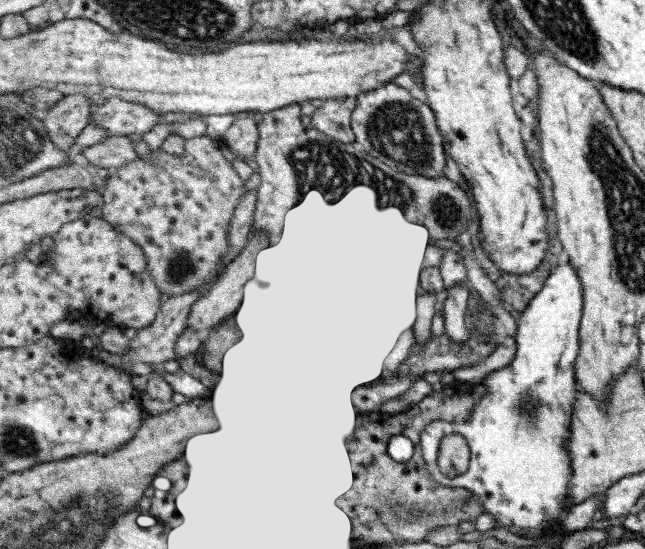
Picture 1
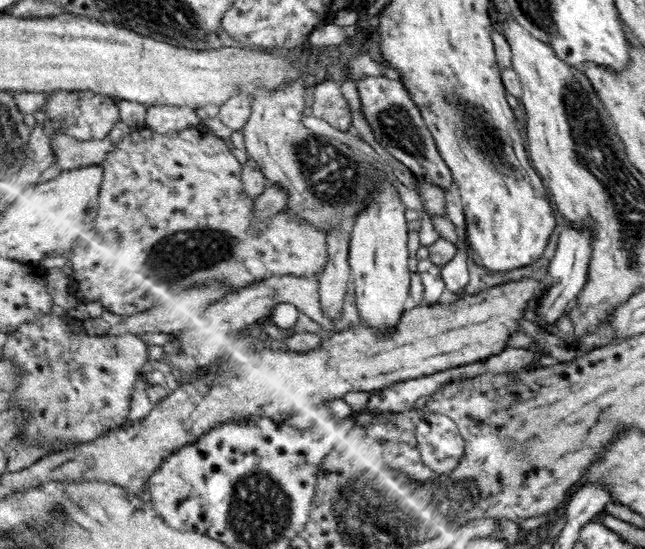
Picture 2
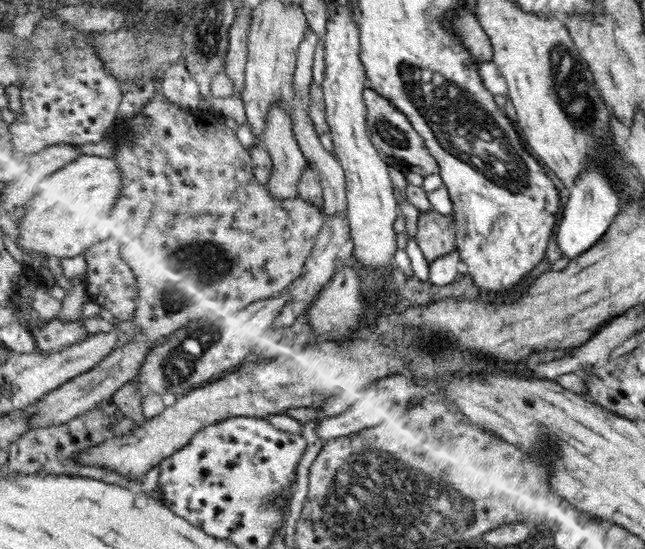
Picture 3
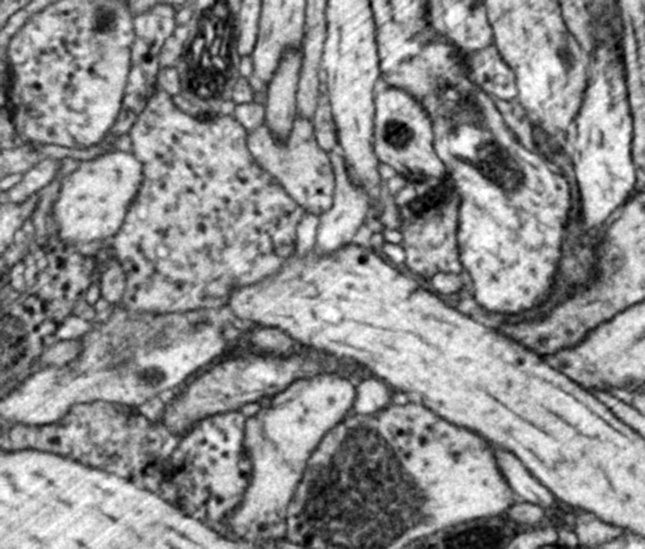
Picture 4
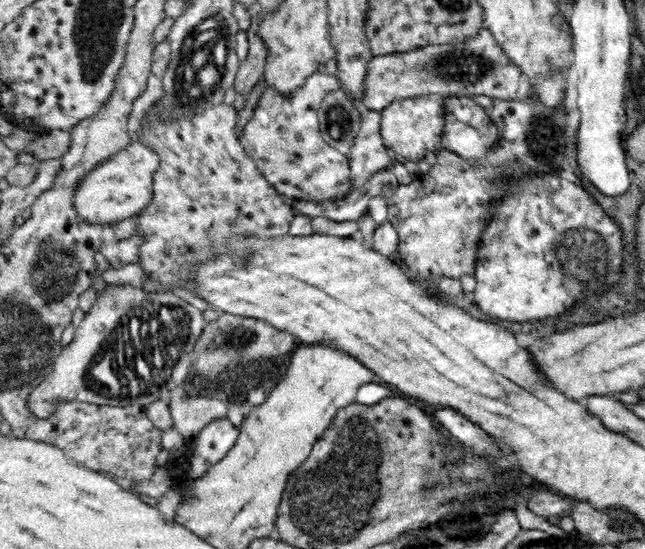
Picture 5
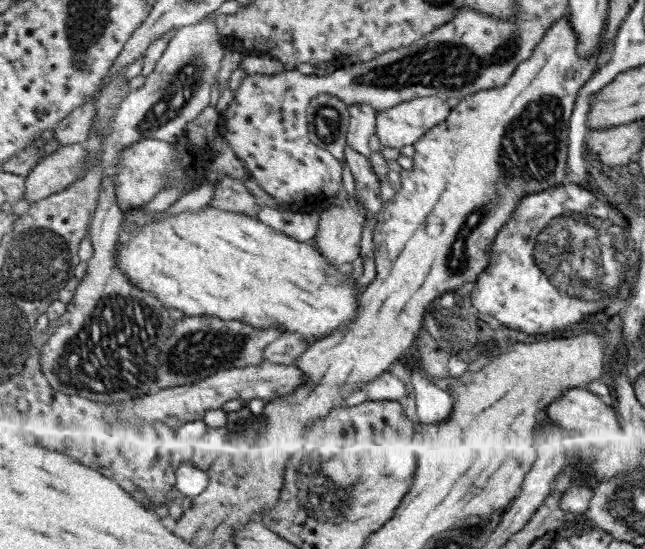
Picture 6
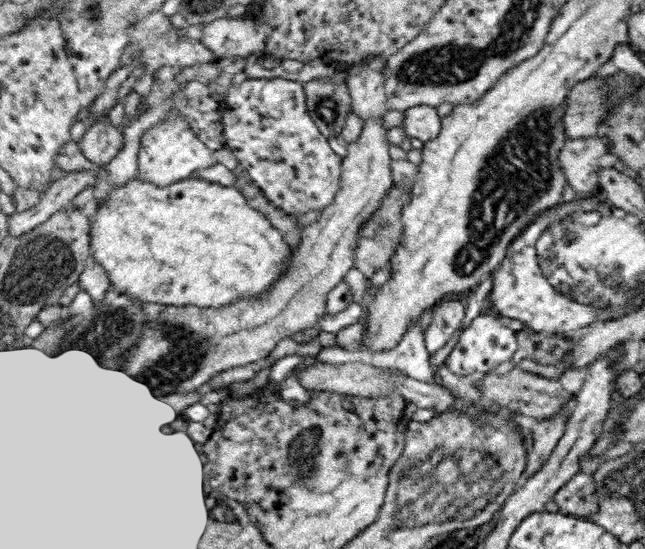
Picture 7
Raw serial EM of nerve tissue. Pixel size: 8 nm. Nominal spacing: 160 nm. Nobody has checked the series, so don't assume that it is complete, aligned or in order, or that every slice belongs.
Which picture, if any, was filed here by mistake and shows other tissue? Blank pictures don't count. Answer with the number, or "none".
none

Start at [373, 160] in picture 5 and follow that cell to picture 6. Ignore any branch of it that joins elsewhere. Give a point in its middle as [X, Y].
[364, 119]

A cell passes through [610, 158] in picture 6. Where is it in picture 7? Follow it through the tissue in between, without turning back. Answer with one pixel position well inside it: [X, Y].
[579, 161]

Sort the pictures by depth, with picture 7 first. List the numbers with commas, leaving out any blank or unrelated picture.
7, 6, 5, 4, 3, 2, 1

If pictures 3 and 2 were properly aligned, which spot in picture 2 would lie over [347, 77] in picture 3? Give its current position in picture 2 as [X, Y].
[358, 72]

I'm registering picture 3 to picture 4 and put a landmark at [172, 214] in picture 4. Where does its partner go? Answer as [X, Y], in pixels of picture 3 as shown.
[169, 215]

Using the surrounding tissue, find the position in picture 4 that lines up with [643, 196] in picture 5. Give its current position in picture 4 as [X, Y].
[644, 194]

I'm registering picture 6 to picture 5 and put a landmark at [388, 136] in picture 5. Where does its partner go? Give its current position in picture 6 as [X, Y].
[376, 142]

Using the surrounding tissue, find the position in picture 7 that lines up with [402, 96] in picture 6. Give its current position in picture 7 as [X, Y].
[406, 97]

